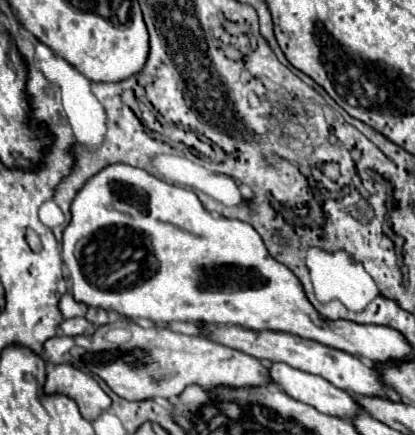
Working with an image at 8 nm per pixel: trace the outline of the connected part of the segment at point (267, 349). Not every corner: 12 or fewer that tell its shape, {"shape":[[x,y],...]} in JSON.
{"shape":[[204,330],[216,342],[388,400],[380,372],[288,332]]}

